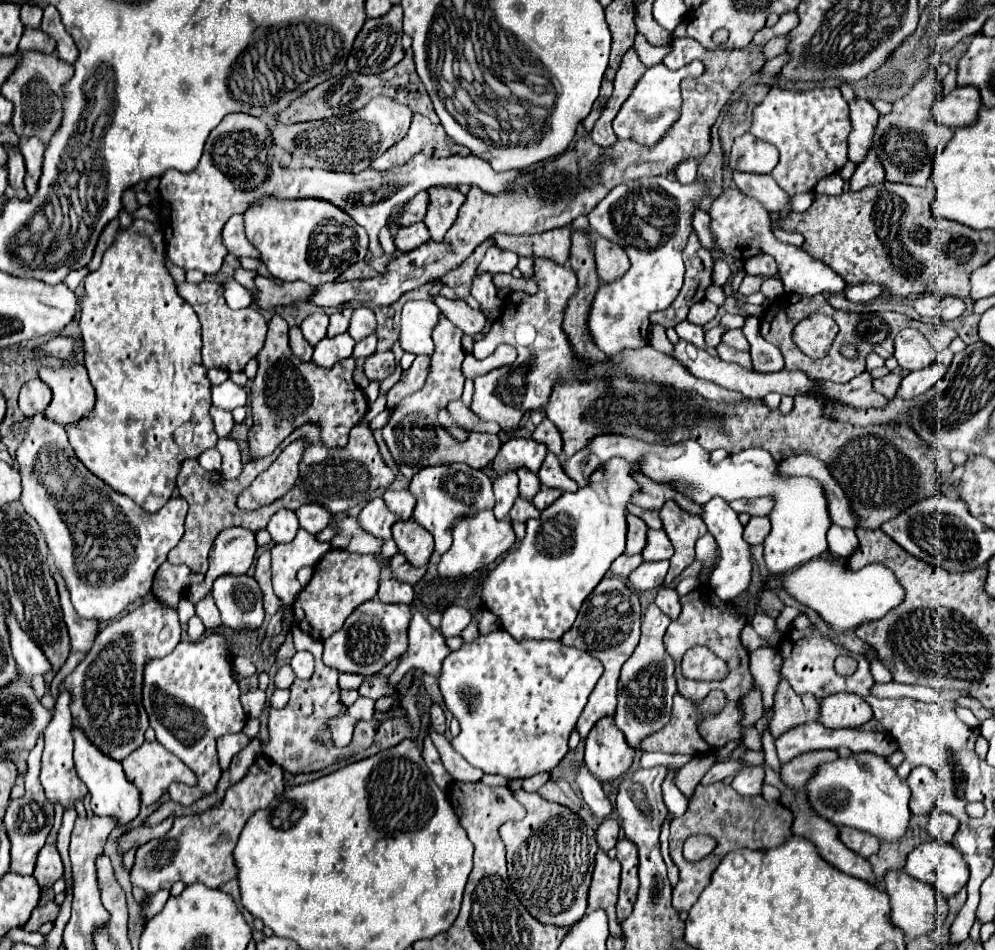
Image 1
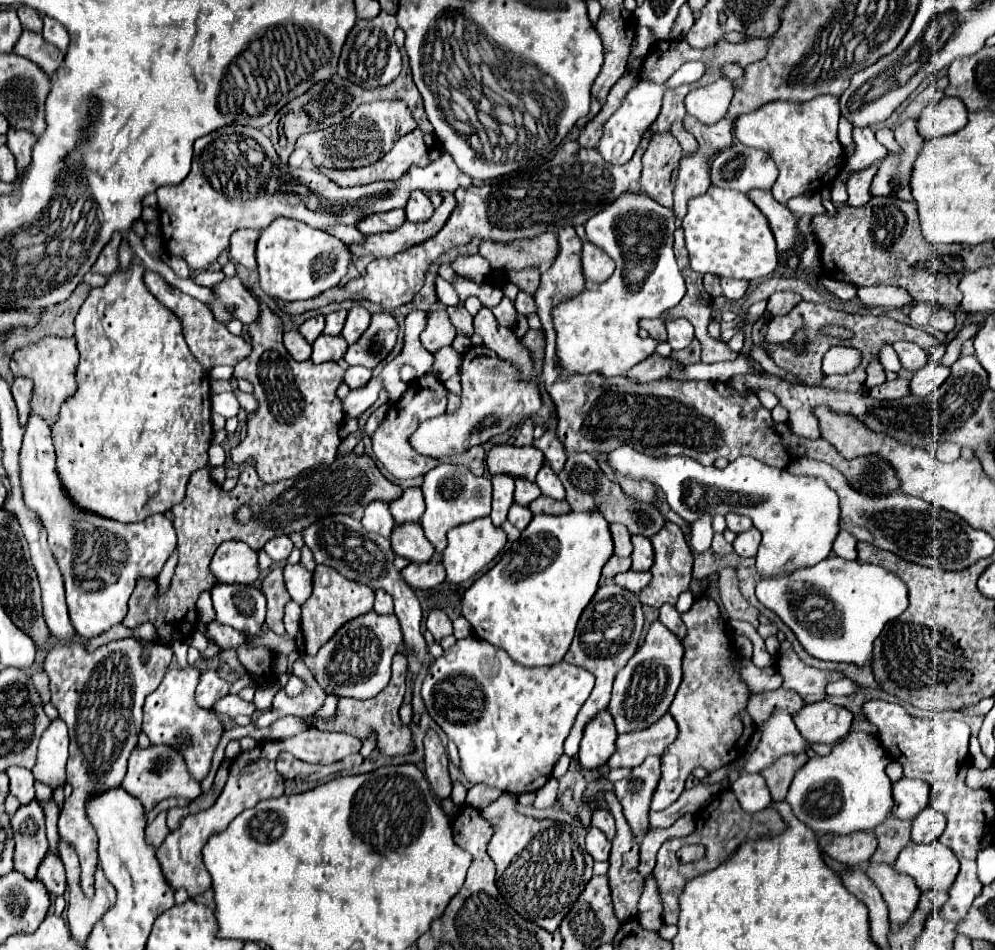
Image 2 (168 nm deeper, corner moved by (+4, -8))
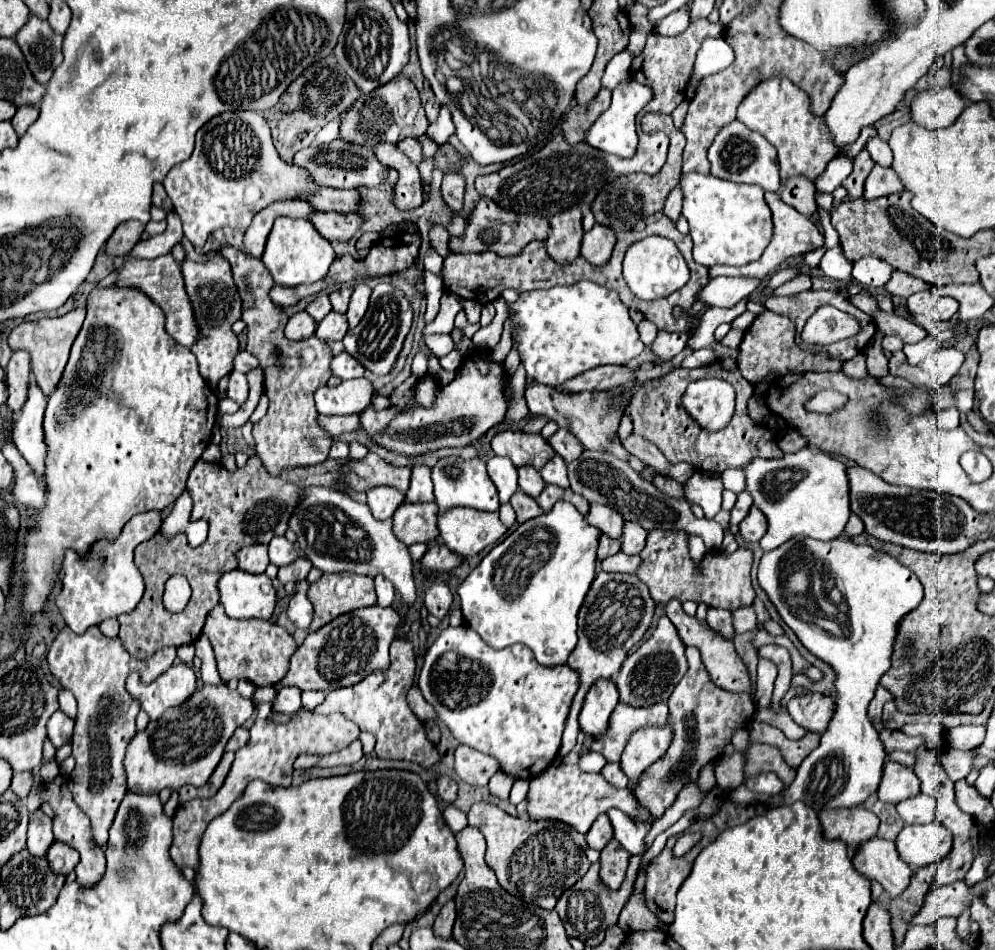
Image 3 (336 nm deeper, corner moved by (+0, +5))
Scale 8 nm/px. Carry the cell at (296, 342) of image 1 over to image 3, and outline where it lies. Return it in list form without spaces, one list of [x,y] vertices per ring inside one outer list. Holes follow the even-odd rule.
[[[298,312],[288,320],[284,334],[288,340],[306,340],[314,336],[314,330],[316,330],[314,318],[310,318],[306,312]]]

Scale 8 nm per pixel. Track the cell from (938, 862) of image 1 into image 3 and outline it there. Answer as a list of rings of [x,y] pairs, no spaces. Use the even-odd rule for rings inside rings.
[[[940,824],[904,826],[896,838],[900,858],[914,870],[942,860],[952,850],[952,834]]]

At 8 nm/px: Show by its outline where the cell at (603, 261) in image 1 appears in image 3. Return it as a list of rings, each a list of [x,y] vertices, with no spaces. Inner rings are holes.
[[[594,224],[590,232],[584,234],[582,238],[582,248],[580,254],[594,266],[604,266],[604,262],[610,260],[612,250],[614,250],[616,238],[614,232],[608,226]]]

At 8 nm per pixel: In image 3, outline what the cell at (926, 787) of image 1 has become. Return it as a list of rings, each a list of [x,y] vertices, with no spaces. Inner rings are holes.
[[[886,762],[884,764],[884,774],[882,782],[878,786],[876,796],[882,802],[892,802],[898,804],[902,800],[908,800],[910,796],[920,794],[920,780],[916,778],[914,770],[896,762]]]

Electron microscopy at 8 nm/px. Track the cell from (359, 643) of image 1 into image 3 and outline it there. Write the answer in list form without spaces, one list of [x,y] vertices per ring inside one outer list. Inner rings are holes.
[[[376,604],[368,606],[368,608],[358,608],[354,612],[348,612],[344,616],[334,618],[332,622],[322,626],[318,632],[310,632],[306,636],[302,646],[298,646],[298,650],[290,658],[288,674],[282,678],[282,682],[276,684],[276,688],[278,686],[280,688],[282,686],[298,686],[302,690],[330,692],[330,690],[336,690],[336,688],[358,684],[360,680],[364,680],[368,674],[372,674],[376,670],[388,670],[388,666],[390,666],[388,648],[390,648],[392,640],[396,638],[398,626],[400,626],[400,614],[394,608],[382,608],[382,606],[376,606]]]

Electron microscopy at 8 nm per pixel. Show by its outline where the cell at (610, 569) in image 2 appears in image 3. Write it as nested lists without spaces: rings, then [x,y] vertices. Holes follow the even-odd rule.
[[[602,536],[600,538],[600,546],[598,546],[598,560],[604,560],[612,554],[618,554],[620,552],[620,540],[614,540],[614,538],[608,538],[608,536]]]

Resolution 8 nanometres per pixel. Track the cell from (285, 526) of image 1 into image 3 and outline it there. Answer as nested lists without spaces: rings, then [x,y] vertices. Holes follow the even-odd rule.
[[[286,536],[272,538],[272,542],[268,544],[268,550],[270,550],[270,562],[276,566],[286,566],[298,556],[294,552],[294,546],[286,540]]]

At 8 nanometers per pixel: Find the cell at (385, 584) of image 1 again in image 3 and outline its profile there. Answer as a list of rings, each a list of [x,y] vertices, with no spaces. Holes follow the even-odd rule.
[[[376,576],[374,582],[376,582],[378,604],[380,606],[390,606],[392,600],[394,600],[394,586],[392,586],[392,582],[388,582],[386,578],[380,578],[380,576]]]

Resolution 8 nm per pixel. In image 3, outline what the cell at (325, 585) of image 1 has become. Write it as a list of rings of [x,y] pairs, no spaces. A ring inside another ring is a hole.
[[[324,572],[320,580],[310,586],[308,598],[314,604],[314,620],[310,630],[316,632],[340,614],[376,604],[374,580],[352,572]]]

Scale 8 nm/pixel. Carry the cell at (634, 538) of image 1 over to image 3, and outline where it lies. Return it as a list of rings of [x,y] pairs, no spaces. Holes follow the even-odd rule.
[[[590,504],[590,512],[588,512],[588,522],[596,528],[600,528],[604,534],[608,534],[610,538],[620,538],[622,528],[624,528],[624,518],[620,512],[608,508],[608,506],[600,506],[600,504]]]

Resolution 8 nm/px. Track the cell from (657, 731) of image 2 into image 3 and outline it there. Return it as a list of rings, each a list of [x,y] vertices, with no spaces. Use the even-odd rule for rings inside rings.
[[[666,702],[648,706],[648,708],[632,708],[626,704],[618,704],[610,718],[608,734],[600,740],[592,740],[592,750],[600,752],[608,762],[620,762],[620,754],[628,744],[632,732],[644,726],[664,726],[668,722],[668,706]]]

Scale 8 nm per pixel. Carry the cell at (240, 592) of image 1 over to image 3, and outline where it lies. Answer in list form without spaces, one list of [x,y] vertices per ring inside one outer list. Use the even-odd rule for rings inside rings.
[[[244,570],[226,572],[218,580],[220,604],[230,618],[268,620],[274,612],[276,590],[266,574],[250,574]]]

